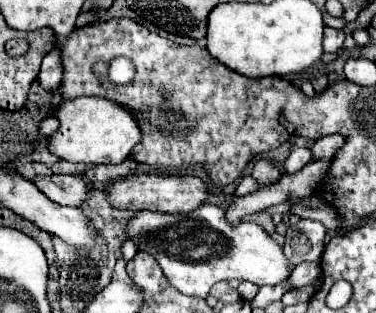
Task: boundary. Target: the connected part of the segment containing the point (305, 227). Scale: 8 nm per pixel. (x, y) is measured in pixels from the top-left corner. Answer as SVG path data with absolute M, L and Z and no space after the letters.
M301 220L289 226L285 232L285 252L293 264L317 262L325 250L323 238L327 228L315 220Z

